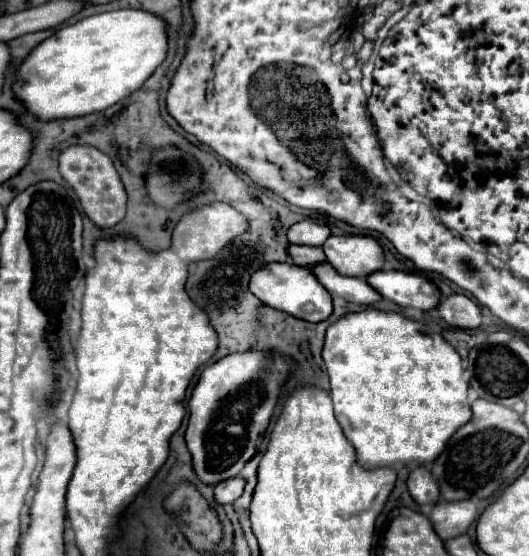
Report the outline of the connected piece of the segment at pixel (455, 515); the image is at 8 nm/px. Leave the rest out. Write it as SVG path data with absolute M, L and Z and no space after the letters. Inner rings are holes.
M439 500L439 504L433 506L429 520L437 536L441 540L449 540L453 536L467 532L467 528L477 520L477 508L471 500L459 500L459 502Z

